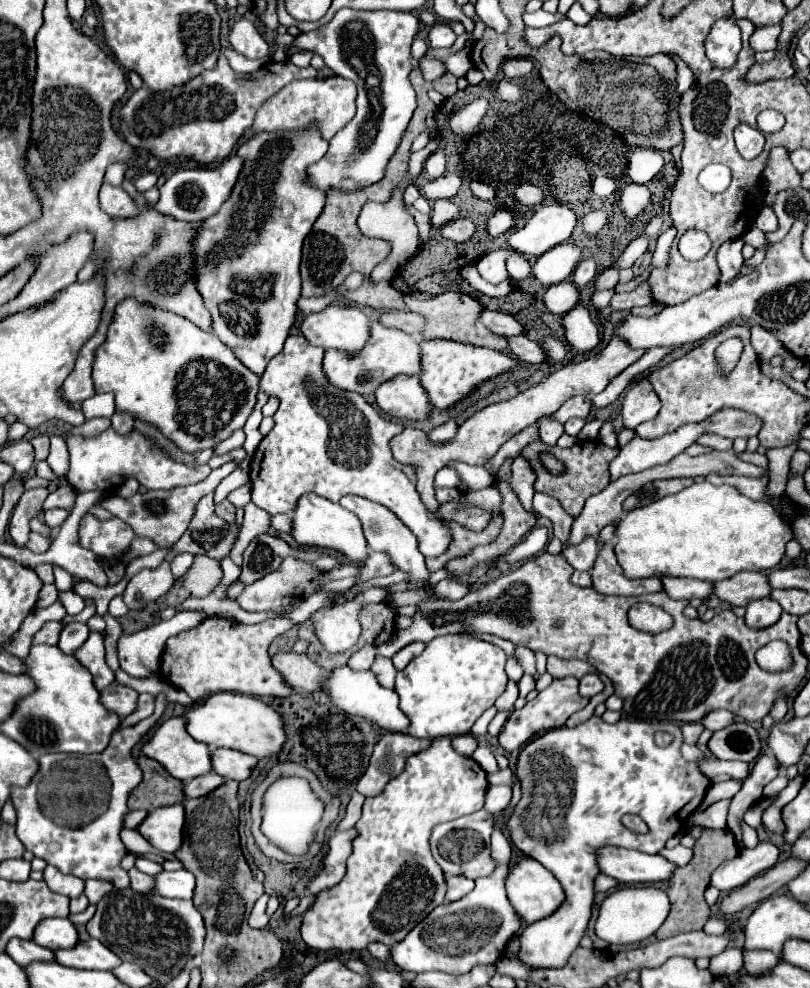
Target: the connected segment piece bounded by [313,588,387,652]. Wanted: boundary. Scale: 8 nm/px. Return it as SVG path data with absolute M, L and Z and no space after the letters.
M369 588L365 594L357 594L347 604L335 604L333 608L321 608L313 614L313 624L319 640L329 652L345 652L357 644L361 626L357 622L359 610L367 602L381 602L385 598L383 588Z

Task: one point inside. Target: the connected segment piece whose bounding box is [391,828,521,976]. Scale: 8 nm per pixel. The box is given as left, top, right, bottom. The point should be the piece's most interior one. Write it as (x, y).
(455, 937)

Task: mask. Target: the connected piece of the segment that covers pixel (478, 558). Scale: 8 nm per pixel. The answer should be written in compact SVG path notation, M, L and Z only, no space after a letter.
M507 460L503 464L503 468L499 470L499 474L495 476L501 484L497 486L501 496L503 496L503 516L505 516L505 524L503 524L503 530L497 538L497 542L489 544L489 546L477 546L469 556L465 558L457 558L457 560L451 560L445 568L455 572L459 578L465 578L467 572L471 570L471 566L487 560L487 558L493 558L493 556L499 556L499 554L505 554L509 548L513 548L515 544L521 542L521 538L535 526L535 516L531 512L525 512L525 508L521 506L517 494L513 490L509 490L509 486L505 484L505 480L509 478L509 466L511 466L511 460Z

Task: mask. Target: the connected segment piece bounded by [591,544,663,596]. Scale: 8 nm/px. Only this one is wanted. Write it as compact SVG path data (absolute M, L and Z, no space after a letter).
M611 544L601 546L591 574L593 574L593 588L601 594L641 596L641 594L653 594L653 592L663 590L663 582L657 578L627 580L621 566L617 564L617 558L615 558Z

